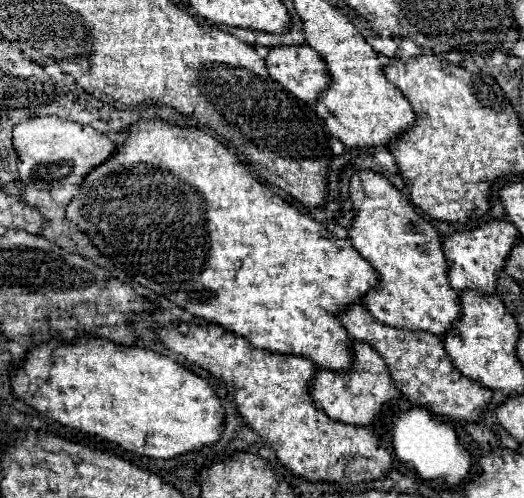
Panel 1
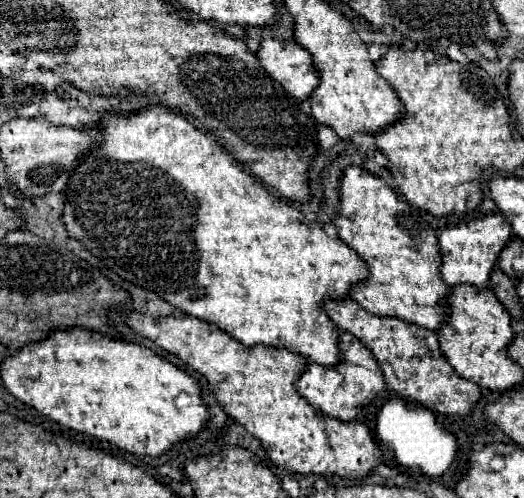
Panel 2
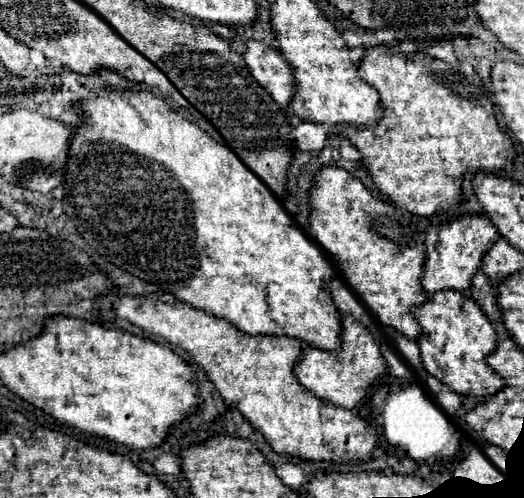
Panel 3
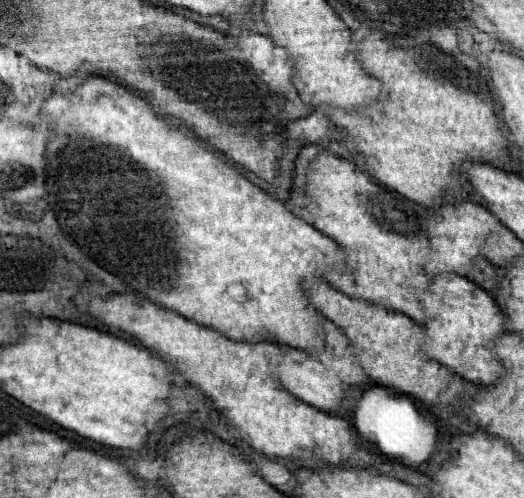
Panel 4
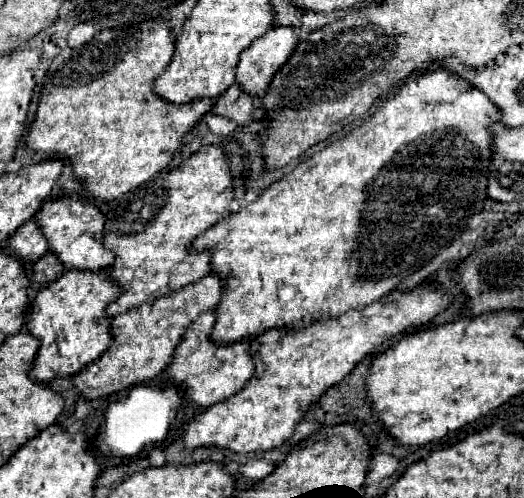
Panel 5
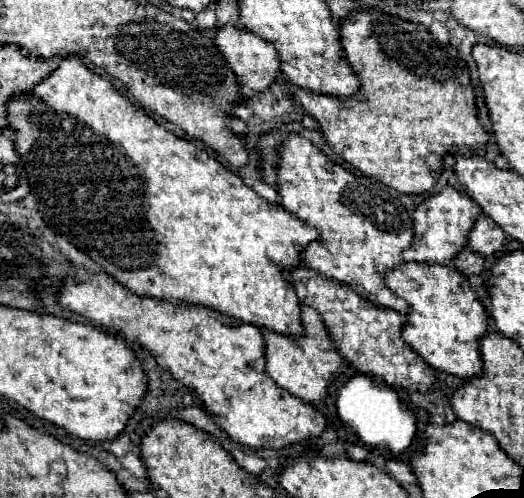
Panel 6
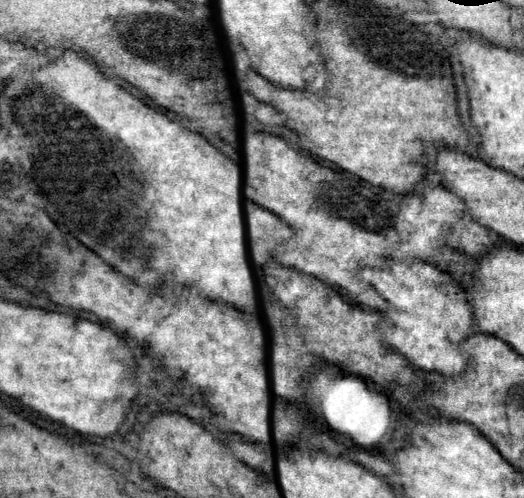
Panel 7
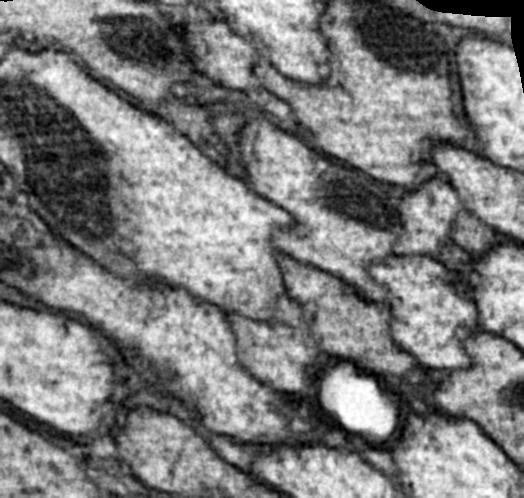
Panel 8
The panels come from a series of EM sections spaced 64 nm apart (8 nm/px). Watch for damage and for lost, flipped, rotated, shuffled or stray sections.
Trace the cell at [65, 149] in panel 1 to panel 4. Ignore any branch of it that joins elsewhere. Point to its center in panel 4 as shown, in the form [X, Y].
[9, 159]

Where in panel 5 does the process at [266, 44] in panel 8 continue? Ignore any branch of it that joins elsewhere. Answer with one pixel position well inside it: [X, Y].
[235, 7]

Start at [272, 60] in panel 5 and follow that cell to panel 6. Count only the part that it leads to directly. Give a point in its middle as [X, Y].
[255, 61]

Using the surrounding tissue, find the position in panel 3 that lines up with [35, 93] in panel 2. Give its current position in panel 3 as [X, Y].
[44, 85]

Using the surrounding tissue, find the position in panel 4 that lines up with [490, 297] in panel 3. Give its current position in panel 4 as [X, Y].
[502, 286]

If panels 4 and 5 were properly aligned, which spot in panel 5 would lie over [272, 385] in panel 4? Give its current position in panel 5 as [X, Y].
[251, 385]

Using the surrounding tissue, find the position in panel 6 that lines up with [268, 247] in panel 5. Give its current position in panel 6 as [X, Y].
[255, 247]

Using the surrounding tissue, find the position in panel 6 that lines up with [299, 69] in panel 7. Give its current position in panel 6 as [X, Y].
[316, 66]

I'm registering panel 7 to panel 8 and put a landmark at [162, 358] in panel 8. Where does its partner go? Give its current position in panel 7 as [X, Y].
[172, 356]

